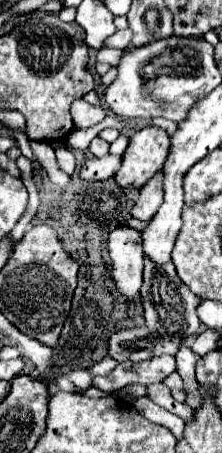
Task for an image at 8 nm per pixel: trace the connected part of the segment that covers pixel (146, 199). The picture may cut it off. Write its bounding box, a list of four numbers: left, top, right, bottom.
[130,172,162,222]

